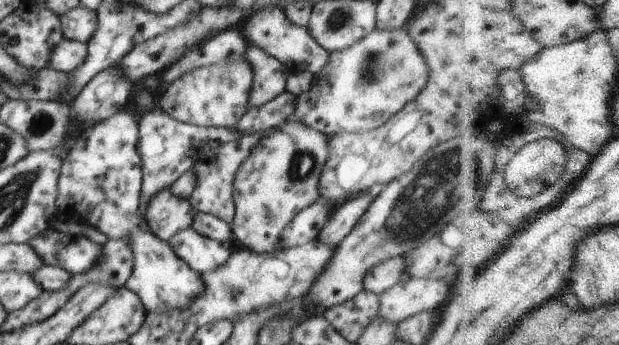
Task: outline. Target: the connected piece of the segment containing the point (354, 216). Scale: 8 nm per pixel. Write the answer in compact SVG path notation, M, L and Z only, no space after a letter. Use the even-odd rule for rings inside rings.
M368 192L360 194L358 198L348 200L342 208L336 210L336 214L330 214L332 218L328 220L328 224L324 224L324 228L320 230L320 234L316 236L315 242L328 244L330 248L335 248L347 236L355 224L364 216L364 212L368 210L368 206L372 204L372 198Z

